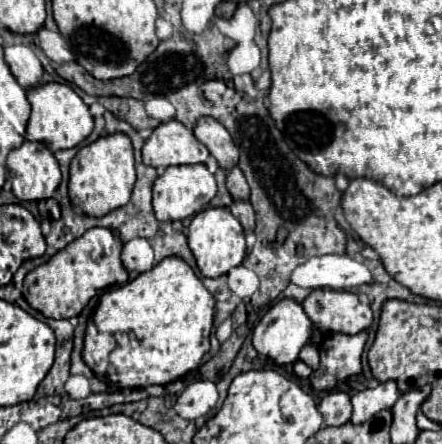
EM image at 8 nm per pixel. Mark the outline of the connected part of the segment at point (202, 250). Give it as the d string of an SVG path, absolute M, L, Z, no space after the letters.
M224 207L204 209L192 219L192 223L188 227L188 247L204 277L220 277L220 275L228 273L232 267L238 267L246 257L244 229L242 229L240 221Z

